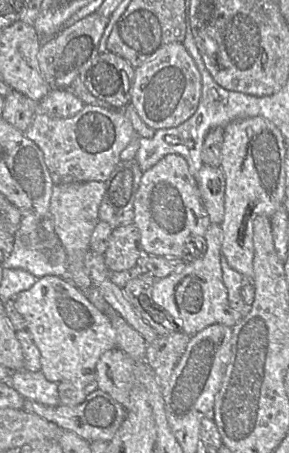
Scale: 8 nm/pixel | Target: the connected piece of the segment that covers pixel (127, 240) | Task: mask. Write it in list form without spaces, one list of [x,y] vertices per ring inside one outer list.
[[[133,223],[112,230],[103,256],[109,272],[131,269],[138,265],[143,256],[140,233]]]

